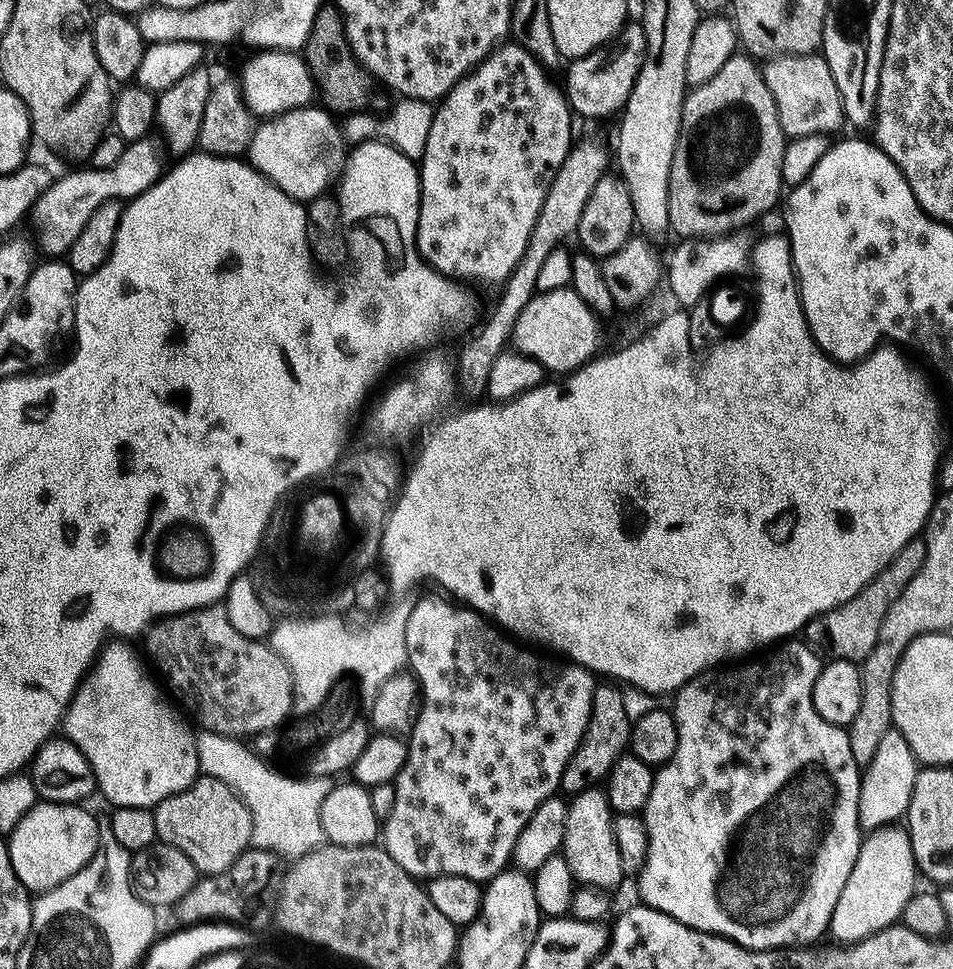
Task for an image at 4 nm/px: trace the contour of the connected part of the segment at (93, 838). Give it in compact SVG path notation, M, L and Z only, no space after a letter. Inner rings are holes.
M37 802L6 836L14 874L33 893L56 888L91 862L100 846L101 835L101 825L100 828L96 825L95 818L84 806Z

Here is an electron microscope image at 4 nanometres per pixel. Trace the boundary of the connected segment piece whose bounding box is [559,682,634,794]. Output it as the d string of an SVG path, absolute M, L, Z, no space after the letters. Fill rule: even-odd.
M597 683L592 690L590 718L584 736L560 779L559 791L561 793L575 794L587 788L597 787L601 782L607 781L608 771L612 769L619 756L625 755L626 749L629 747L634 721L626 714L623 691L615 683L600 683Z

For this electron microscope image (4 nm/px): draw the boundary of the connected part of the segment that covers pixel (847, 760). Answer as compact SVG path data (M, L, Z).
M792 638L760 655L755 658L744 658L739 662L728 662L723 666L713 666L706 672L699 672L693 680L688 680L681 688L676 689L674 693L674 715L678 726L678 746L676 747L676 753L666 763L655 769L654 786L650 790L650 798L646 802L642 813L648 834L648 849L646 850L646 862L638 873L638 881L640 880L640 896L644 899L641 900L643 907L658 910L694 930L711 932L713 936L724 936L727 940L732 940L744 948L792 948L797 946L796 944L808 944L811 940L818 939L823 932L825 935L829 931L834 906L838 906L838 894L842 894L842 886L846 886L846 878L850 878L850 870L854 870L854 862L858 858L862 843L862 829L858 822L858 798L860 797L862 768L861 765L854 762L854 750L850 750L847 727L826 722L826 718L822 718L822 714L818 714L816 709L814 690L816 689L816 679L822 667L822 659L820 660L819 654L810 645L803 644L800 638Z

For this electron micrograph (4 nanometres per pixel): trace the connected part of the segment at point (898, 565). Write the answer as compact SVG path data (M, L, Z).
M917 538L906 542L906 546L898 550L898 554L892 558L891 562L857 596L850 598L850 602L831 608L829 612L824 613L822 617L824 636L828 639L829 646L832 647L833 657L863 662L866 654L874 650L874 642L878 642L878 630L882 630L882 622L890 606L894 606L898 594L906 590L910 578L914 578L914 574L922 570L922 562L925 558L926 546L923 539Z

